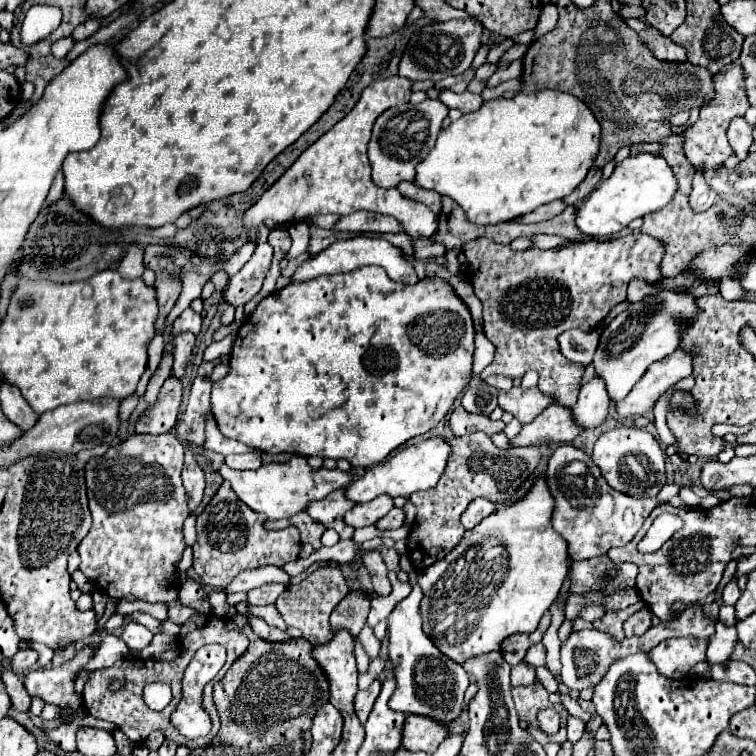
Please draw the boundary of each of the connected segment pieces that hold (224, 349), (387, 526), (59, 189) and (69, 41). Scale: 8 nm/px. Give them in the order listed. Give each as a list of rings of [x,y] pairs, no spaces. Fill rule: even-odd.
[[[228,335],[223,340],[213,342],[204,352],[203,362],[212,361],[224,354],[230,354],[234,344],[235,336]]]
[[[392,508],[384,518],[380,518],[380,522],[376,522],[378,530],[394,530],[400,528],[404,524],[404,512],[402,508]]]
[[[60,170],[54,180],[53,183],[50,187],[48,196],[47,196],[47,203],[52,203],[57,200],[59,200],[64,193],[64,175],[62,171]]]
[[[62,38],[52,44],[52,54],[56,58],[66,58],[66,54],[72,50],[72,46],[74,46],[74,38]]]

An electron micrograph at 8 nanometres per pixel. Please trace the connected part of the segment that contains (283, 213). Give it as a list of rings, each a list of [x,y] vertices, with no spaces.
[[[392,76],[392,78],[386,78],[386,80],[376,80],[372,82],[360,96],[358,104],[350,110],[350,114],[346,114],[338,124],[332,126],[332,130],[328,130],[324,136],[320,136],[310,148],[306,148],[300,158],[282,174],[282,178],[262,194],[262,198],[244,214],[244,224],[250,232],[250,240],[254,240],[254,234],[256,234],[256,228],[262,226],[262,222],[266,218],[272,218],[276,222],[300,222],[308,216],[314,216],[314,214],[338,214],[338,216],[346,216],[346,214],[352,214],[356,210],[368,210],[368,212],[378,212],[378,214],[386,214],[386,216],[394,216],[400,224],[402,224],[402,230],[410,236],[410,240],[418,240],[418,238],[430,238],[434,232],[436,232],[436,214],[432,214],[424,204],[420,202],[414,202],[414,200],[408,200],[404,196],[400,196],[400,192],[396,188],[378,188],[376,184],[372,184],[372,178],[370,178],[370,164],[368,164],[368,156],[366,156],[366,146],[368,146],[368,140],[370,140],[370,132],[372,132],[372,126],[376,122],[376,118],[392,108],[392,106],[398,106],[398,104],[404,104],[410,100],[410,86],[412,82],[406,80],[406,78],[400,78],[400,76]]]

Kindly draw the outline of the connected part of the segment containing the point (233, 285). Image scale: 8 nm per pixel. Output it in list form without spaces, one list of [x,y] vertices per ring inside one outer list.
[[[268,242],[258,244],[246,266],[230,278],[224,290],[224,300],[230,306],[244,306],[252,296],[256,296],[268,274],[270,260],[272,260],[272,246]]]

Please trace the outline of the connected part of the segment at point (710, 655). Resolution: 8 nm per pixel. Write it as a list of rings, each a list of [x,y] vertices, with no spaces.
[[[720,620],[716,622],[716,632],[712,638],[708,638],[708,652],[706,652],[706,660],[708,664],[722,664],[726,666],[734,646],[736,646],[736,628],[734,626],[724,626]]]

